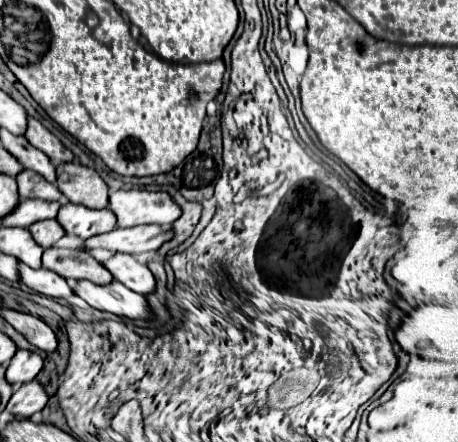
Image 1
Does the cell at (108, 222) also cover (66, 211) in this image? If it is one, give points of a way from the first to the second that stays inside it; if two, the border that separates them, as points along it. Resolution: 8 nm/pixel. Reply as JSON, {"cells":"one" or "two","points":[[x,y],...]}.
{"cells":"one","points":[[88,217]]}

